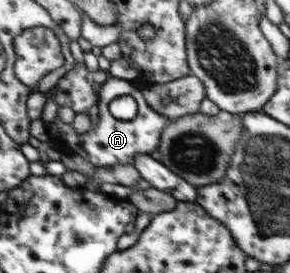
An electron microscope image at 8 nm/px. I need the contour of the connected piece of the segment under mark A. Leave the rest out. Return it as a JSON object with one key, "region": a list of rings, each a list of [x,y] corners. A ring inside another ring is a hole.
{"region":[[[110,76],[107,81],[101,85],[99,90],[99,120],[96,127],[91,127],[86,133],[79,134],[75,132],[72,123],[63,123],[57,117],[49,125],[50,140],[57,144],[57,149],[69,154],[79,154],[94,164],[95,167],[108,167],[116,164],[134,164],[136,154],[153,154],[155,148],[160,145],[160,136],[165,130],[167,124],[171,122],[168,118],[159,114],[148,105],[144,98],[143,91],[125,79],[119,79]],[[119,96],[131,96],[138,105],[138,113],[133,120],[117,120],[110,112],[109,105],[111,100]]]}

